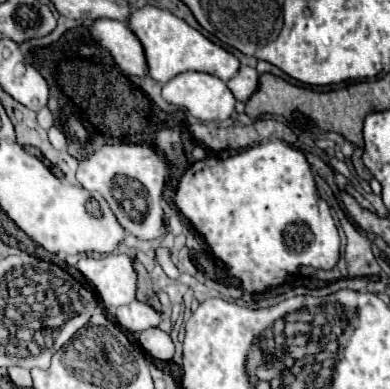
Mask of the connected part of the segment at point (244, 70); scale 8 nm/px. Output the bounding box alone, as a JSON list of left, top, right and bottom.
[227,67,259,101]

